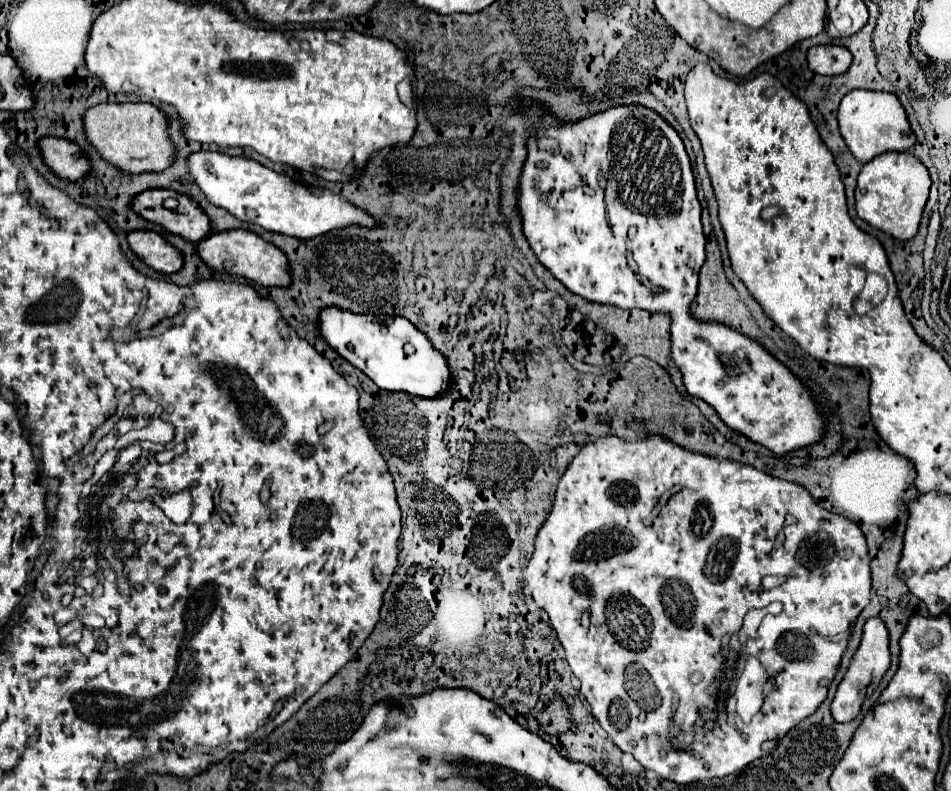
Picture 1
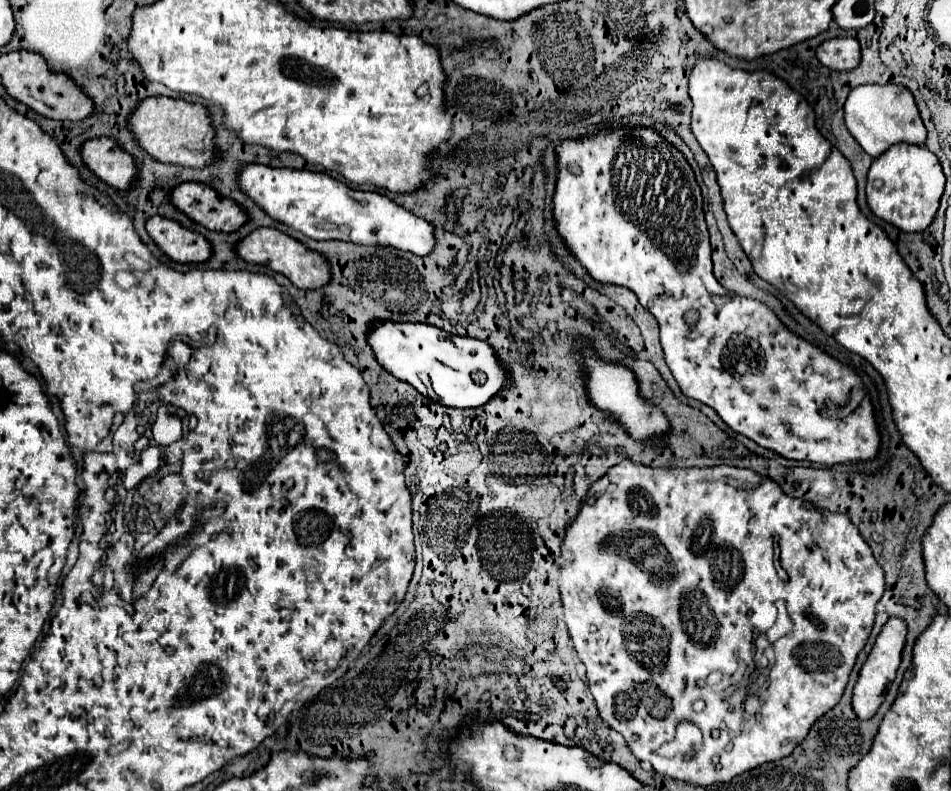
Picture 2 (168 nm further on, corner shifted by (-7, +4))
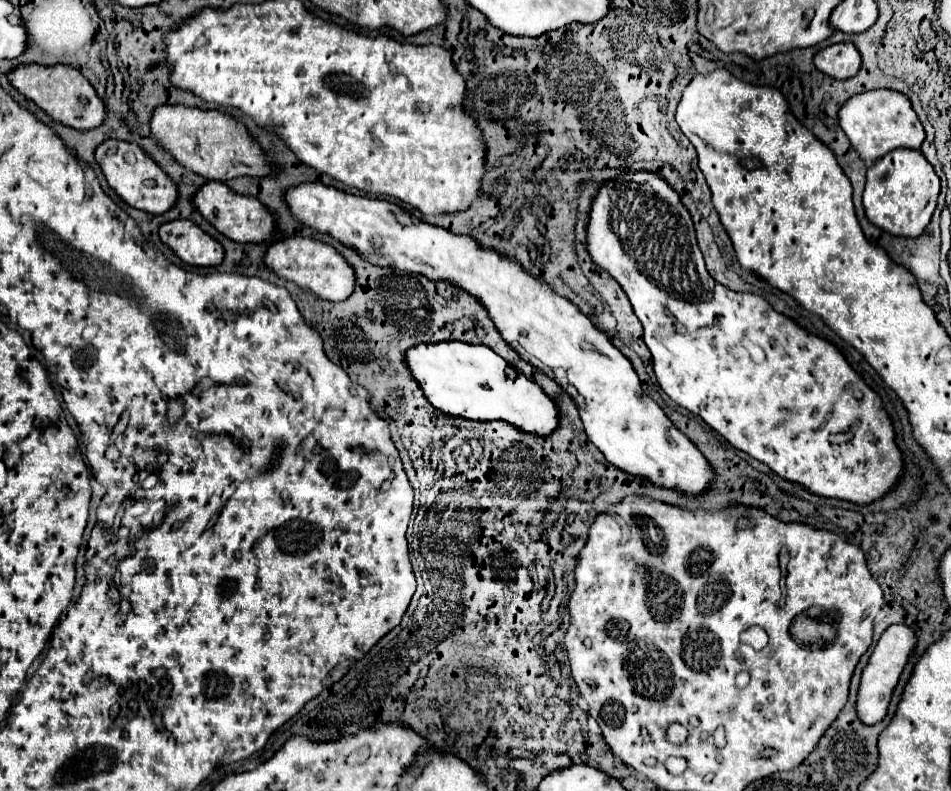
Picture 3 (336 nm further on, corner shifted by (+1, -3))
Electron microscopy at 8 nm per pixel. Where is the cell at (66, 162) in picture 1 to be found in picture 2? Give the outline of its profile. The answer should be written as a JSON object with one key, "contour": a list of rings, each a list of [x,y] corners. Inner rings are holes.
{"contour":[[[94,138],[82,144],[82,158],[88,168],[106,184],[128,190],[132,188],[138,168],[134,158],[114,138]]]}

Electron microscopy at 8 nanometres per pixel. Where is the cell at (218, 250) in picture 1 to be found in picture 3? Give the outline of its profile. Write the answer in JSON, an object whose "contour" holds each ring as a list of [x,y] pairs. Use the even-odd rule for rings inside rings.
{"contour":[[[286,237],[274,241],[266,249],[264,265],[278,277],[296,283],[302,289],[310,289],[312,293],[326,301],[344,301],[346,297],[350,297],[354,289],[354,269],[350,267],[350,263],[346,263],[332,245],[326,245],[316,239]]]}

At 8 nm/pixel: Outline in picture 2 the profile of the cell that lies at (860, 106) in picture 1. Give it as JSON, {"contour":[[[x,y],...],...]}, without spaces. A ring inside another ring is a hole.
{"contour":[[[898,84],[856,86],[846,98],[844,120],[850,134],[872,158],[878,158],[882,152],[886,152],[890,146],[898,142],[920,146],[926,140],[926,126],[920,118],[914,96],[906,86],[898,86]]]}

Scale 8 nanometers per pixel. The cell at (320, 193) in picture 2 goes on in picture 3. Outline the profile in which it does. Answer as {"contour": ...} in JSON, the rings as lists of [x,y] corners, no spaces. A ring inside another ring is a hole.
{"contour":[[[320,181],[288,187],[282,199],[300,225],[328,233],[342,245],[356,249],[372,265],[422,273],[432,281],[444,279],[480,299],[508,345],[574,399],[588,439],[612,465],[630,475],[646,477],[656,485],[682,489],[688,495],[698,495],[708,487],[712,479],[708,461],[670,423],[658,403],[642,395],[632,363],[586,315],[548,285],[524,273],[516,261],[504,259],[496,251],[480,249],[470,237],[424,223],[396,203],[350,195]]]}

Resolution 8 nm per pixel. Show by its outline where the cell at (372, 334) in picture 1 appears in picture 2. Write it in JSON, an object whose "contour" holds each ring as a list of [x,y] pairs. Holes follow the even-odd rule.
{"contour":[[[376,322],[368,332],[376,360],[398,380],[412,384],[420,394],[444,406],[478,408],[498,396],[510,382],[508,368],[498,360],[496,350],[482,340],[454,336],[430,324]]]}

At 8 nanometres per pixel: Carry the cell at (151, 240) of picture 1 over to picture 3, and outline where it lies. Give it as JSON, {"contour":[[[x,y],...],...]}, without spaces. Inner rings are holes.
{"contour":[[[168,221],[160,225],[162,243],[184,263],[198,267],[214,267],[222,263],[224,249],[192,221]]]}

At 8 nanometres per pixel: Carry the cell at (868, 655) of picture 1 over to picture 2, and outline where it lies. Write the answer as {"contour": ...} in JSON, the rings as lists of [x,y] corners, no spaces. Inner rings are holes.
{"contour":[[[890,618],[880,636],[876,638],[876,644],[868,656],[868,660],[864,662],[858,682],[854,686],[854,696],[852,696],[852,706],[856,708],[856,714],[860,716],[860,720],[868,720],[876,714],[876,710],[880,708],[880,704],[884,702],[884,692],[886,686],[896,678],[896,670],[900,666],[900,654],[904,648],[904,640],[906,640],[906,624],[900,618]]]}

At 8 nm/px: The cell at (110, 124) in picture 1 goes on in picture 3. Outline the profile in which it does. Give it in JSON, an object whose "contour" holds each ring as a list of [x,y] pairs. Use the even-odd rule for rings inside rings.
{"contour":[[[160,105],[150,119],[150,131],[162,151],[174,157],[184,169],[210,181],[228,181],[240,175],[268,175],[270,167],[258,143],[230,115],[186,105]]]}

